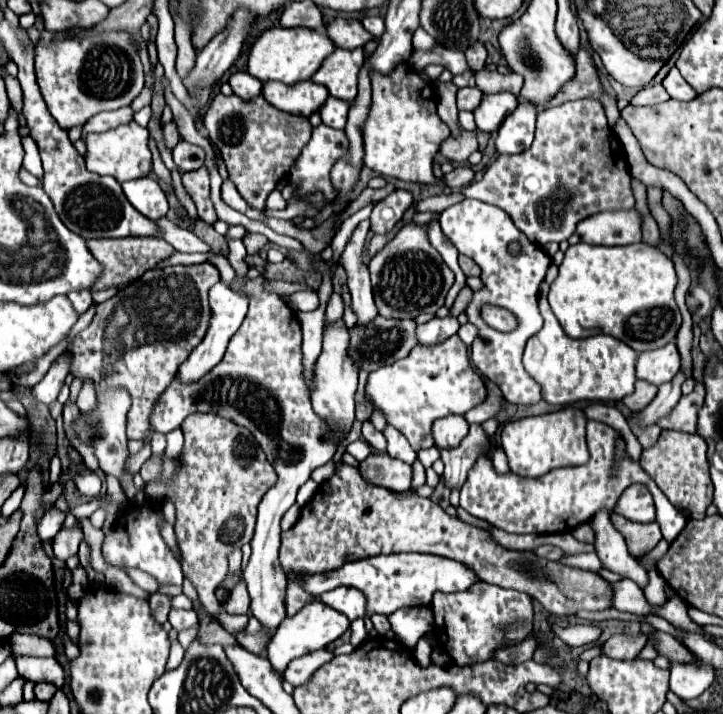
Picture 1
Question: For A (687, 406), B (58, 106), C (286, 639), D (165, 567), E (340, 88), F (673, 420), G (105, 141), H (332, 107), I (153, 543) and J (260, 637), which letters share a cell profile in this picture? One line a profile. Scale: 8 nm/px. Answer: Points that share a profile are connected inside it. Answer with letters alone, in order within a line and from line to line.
A F
B
C
D I
E
G
H
J

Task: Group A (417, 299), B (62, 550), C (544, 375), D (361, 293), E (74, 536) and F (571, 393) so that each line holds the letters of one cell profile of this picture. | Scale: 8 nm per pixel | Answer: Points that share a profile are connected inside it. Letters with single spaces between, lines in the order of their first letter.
A
B E
C F
D

